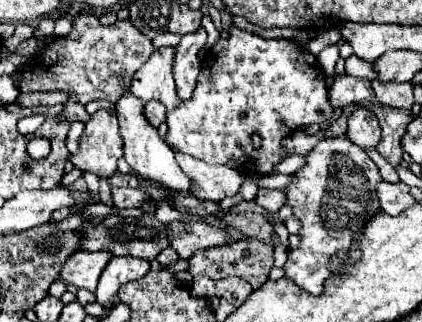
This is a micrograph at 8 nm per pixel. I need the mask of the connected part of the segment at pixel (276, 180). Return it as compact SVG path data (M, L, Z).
M271 175L271 177L261 177L258 186L268 189L284 189L291 183L291 175Z

